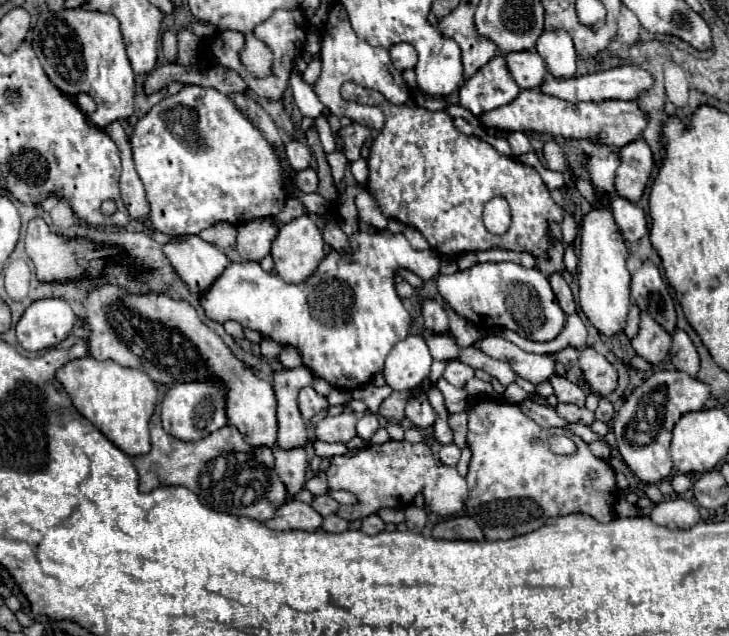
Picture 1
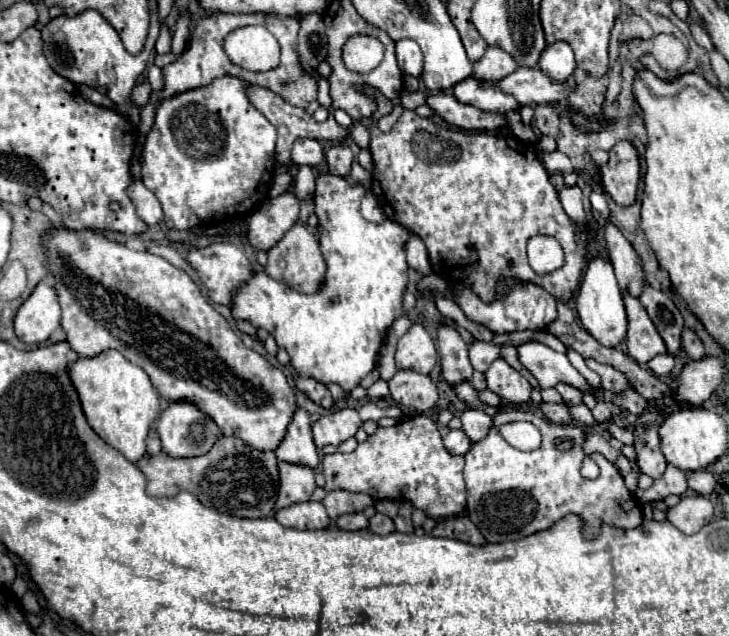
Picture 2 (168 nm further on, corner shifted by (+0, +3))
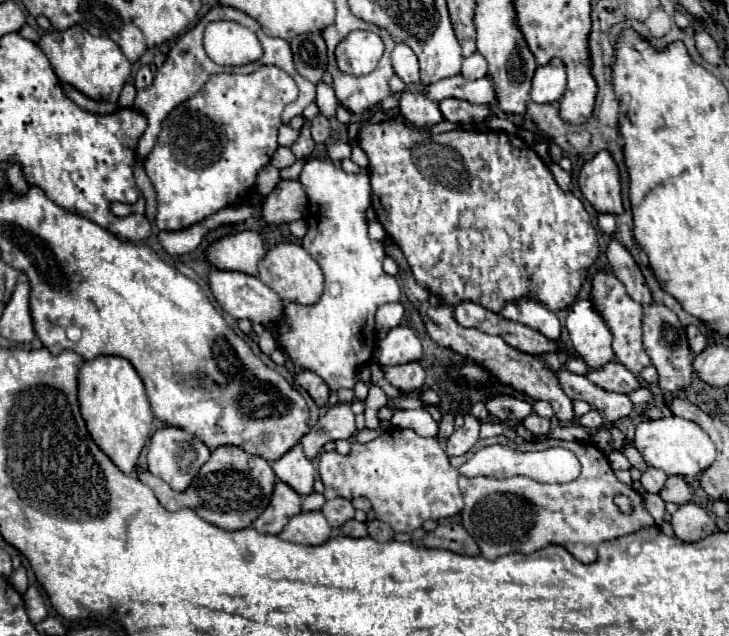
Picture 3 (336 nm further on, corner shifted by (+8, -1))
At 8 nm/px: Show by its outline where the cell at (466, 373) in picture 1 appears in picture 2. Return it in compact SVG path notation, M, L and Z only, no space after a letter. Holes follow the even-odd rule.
M461 383L461 385L457 385L453 391L455 391L457 397L459 397L463 403L467 403L469 407L473 407L473 409L477 409L477 411L485 411L485 413L489 413L489 415L495 415L497 407L491 407L491 405L481 403L481 401L477 399L477 391L471 387L471 383Z

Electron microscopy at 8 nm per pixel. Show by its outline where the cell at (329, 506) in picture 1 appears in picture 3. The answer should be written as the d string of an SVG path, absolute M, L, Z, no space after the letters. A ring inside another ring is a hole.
M337 497L337 499L325 501L321 513L325 515L325 519L329 521L331 527L341 527L345 521L353 519L353 515L355 515L355 507L351 505L349 499Z

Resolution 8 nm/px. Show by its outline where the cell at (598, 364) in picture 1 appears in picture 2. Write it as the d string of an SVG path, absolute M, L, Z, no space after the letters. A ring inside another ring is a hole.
M587 359L587 367L593 369L595 373L599 373L605 391L619 393L619 391L625 391L625 389L631 385L629 379L627 379L621 371L613 369L611 365L603 365L603 363L597 363L597 361L593 361L593 359Z

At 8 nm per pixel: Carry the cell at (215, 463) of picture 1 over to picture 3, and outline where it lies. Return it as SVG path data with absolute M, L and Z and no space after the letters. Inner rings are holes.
M221 445L215 451L211 451L211 459L199 469L191 487L187 487L181 493L171 489L163 479L155 477L147 469L137 469L137 477L153 489L155 497L167 511L177 511L181 507L195 509L195 513L201 519L215 523L217 527L223 527L227 531L249 527L271 501L273 485L277 481L269 461L249 455L237 445Z

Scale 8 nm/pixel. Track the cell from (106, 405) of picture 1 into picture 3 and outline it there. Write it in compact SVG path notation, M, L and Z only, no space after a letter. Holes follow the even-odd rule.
M99 355L91 361L83 361L77 373L77 389L81 415L87 423L89 435L123 473L133 473L139 453L153 427L149 399L135 367L127 359L115 355Z

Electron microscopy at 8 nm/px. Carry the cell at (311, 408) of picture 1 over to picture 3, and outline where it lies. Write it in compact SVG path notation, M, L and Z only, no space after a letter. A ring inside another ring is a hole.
M301 371L301 373L295 375L295 383L301 389L305 389L319 407L325 407L327 405L329 387L327 387L327 383L317 373L313 373L313 371Z

